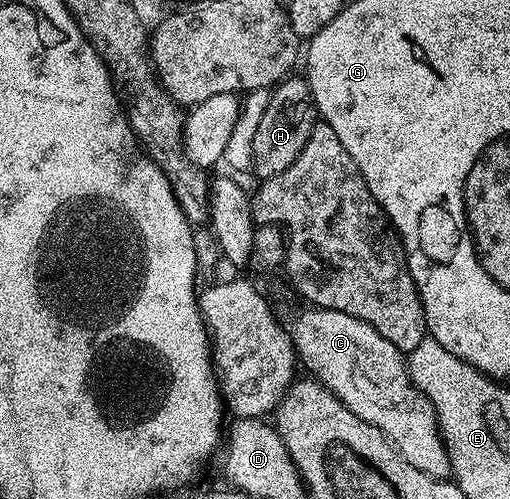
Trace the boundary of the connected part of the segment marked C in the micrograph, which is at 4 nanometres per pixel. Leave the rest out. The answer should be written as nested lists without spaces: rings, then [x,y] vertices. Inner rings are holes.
[[[314,306],[304,309],[289,324],[298,363],[302,367],[304,364],[311,371],[308,373],[346,408],[353,410],[357,418],[381,430],[409,466],[417,466],[417,470],[438,480],[448,479],[451,463],[435,421],[435,407],[427,395],[412,384],[404,353],[399,352],[389,338],[381,338],[376,328],[349,314],[341,314],[341,310]]]

